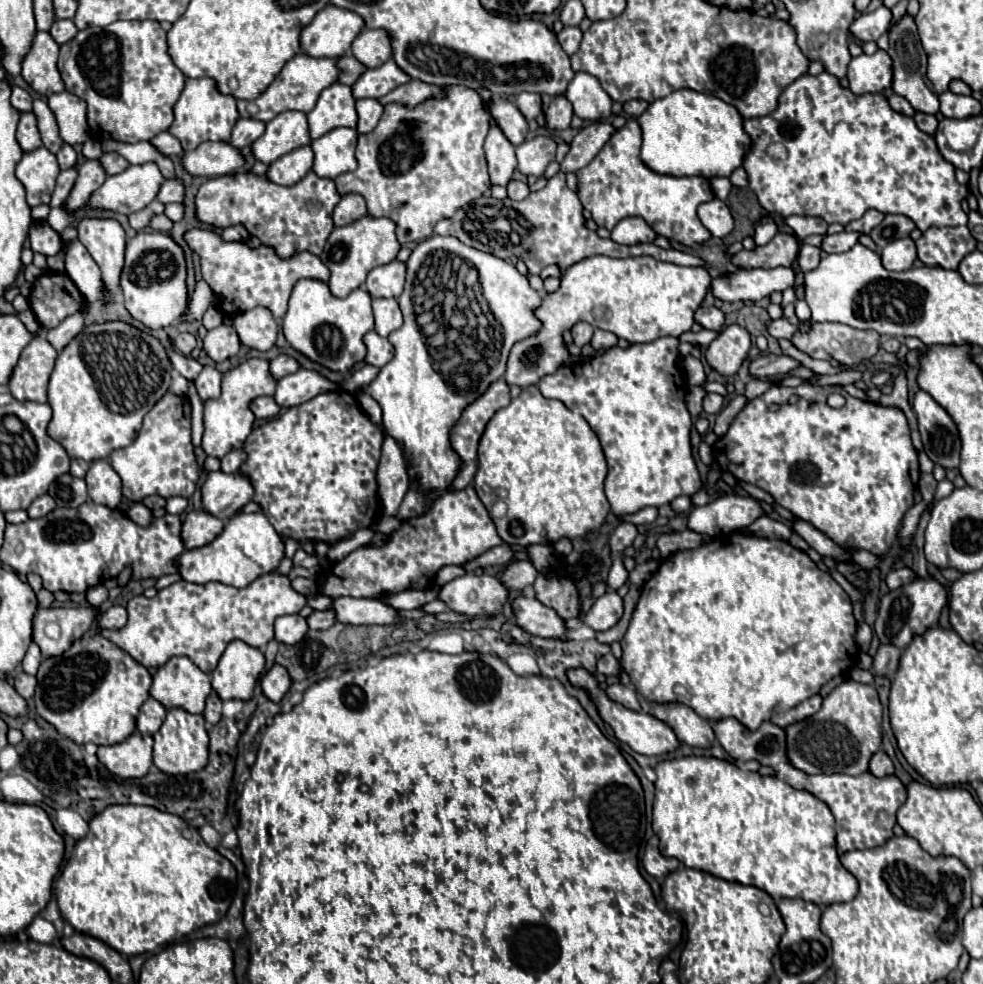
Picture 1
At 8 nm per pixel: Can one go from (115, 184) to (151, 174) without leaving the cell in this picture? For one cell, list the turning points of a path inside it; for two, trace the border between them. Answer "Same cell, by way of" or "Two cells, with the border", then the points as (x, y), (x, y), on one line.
Same cell, by way of (113, 182)

